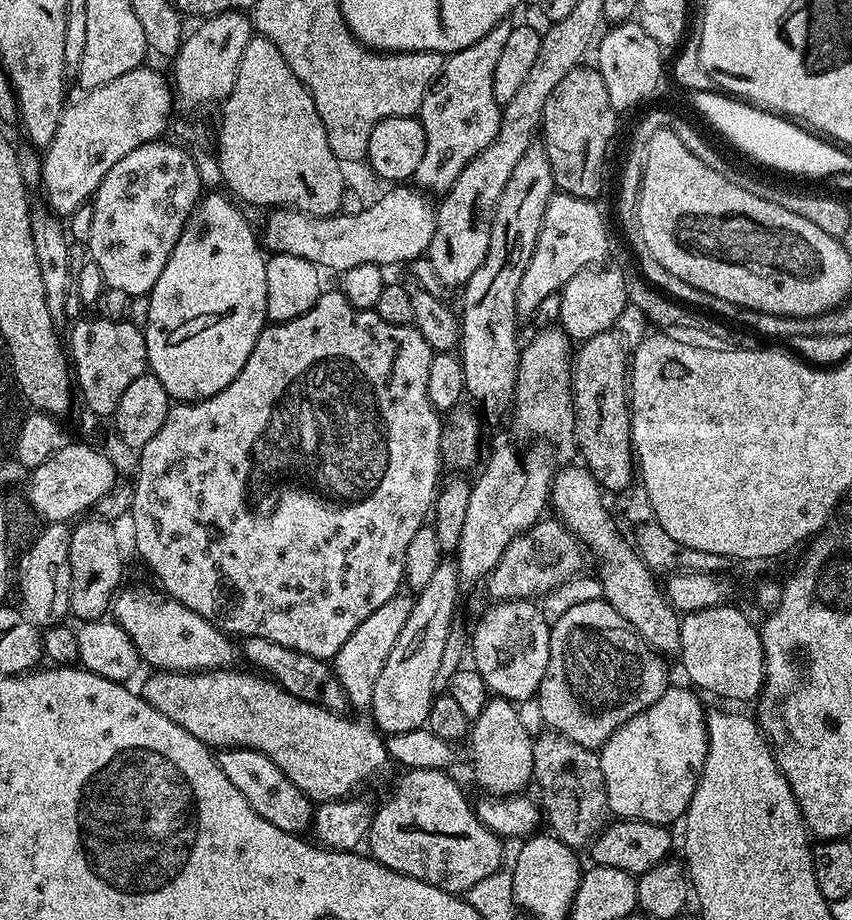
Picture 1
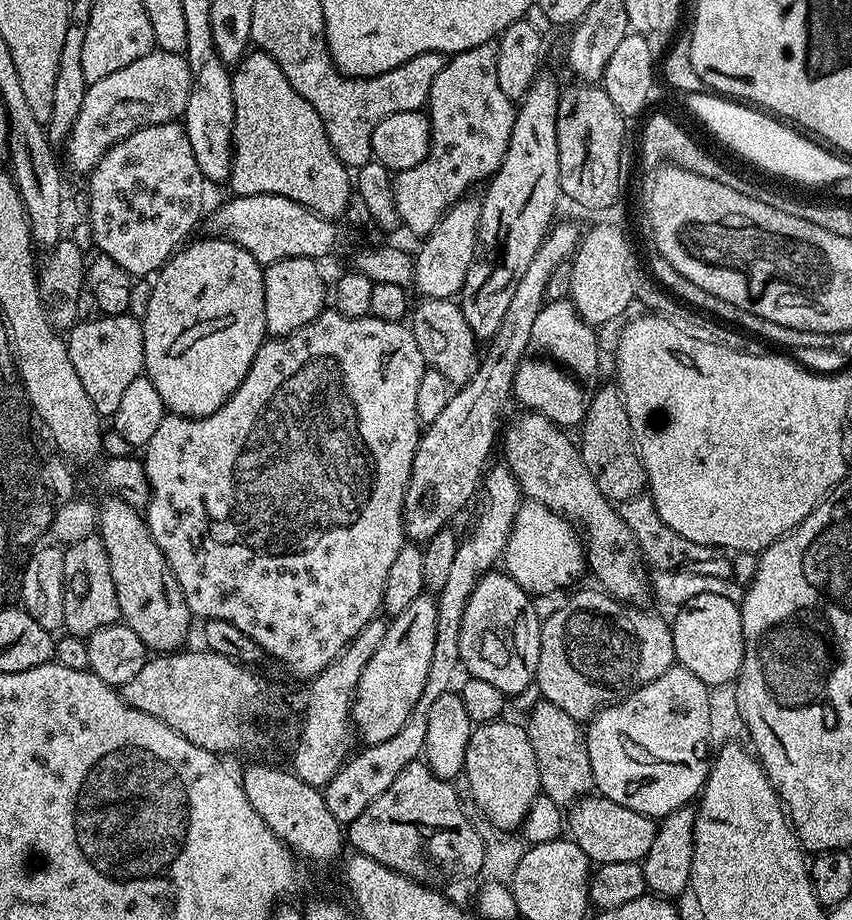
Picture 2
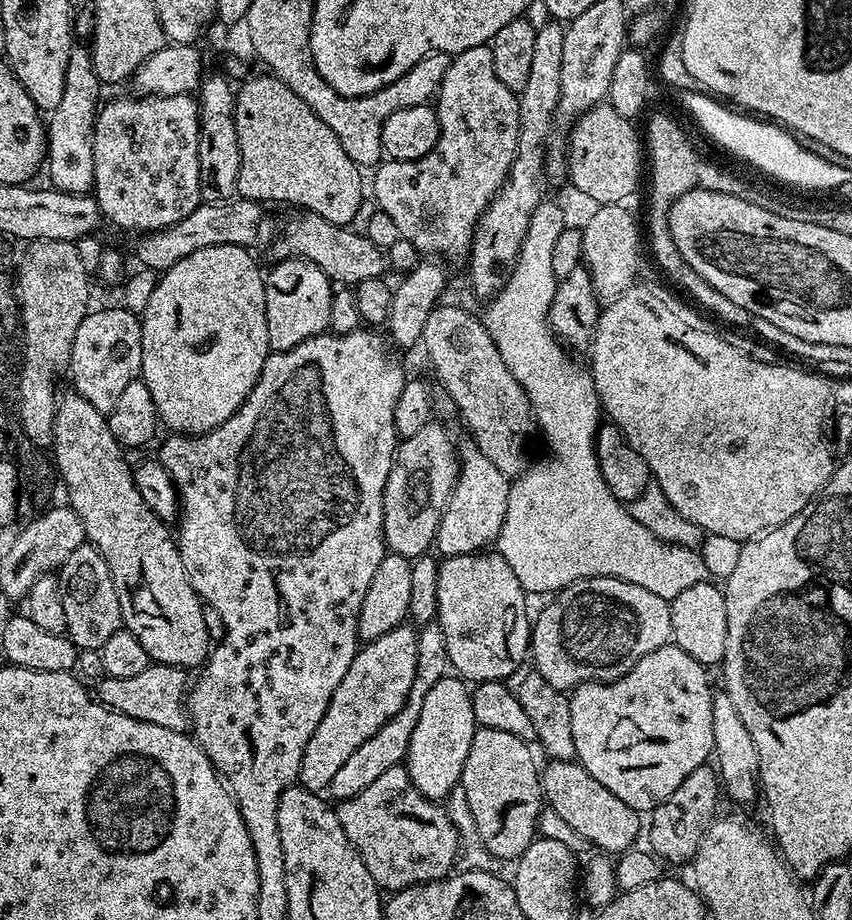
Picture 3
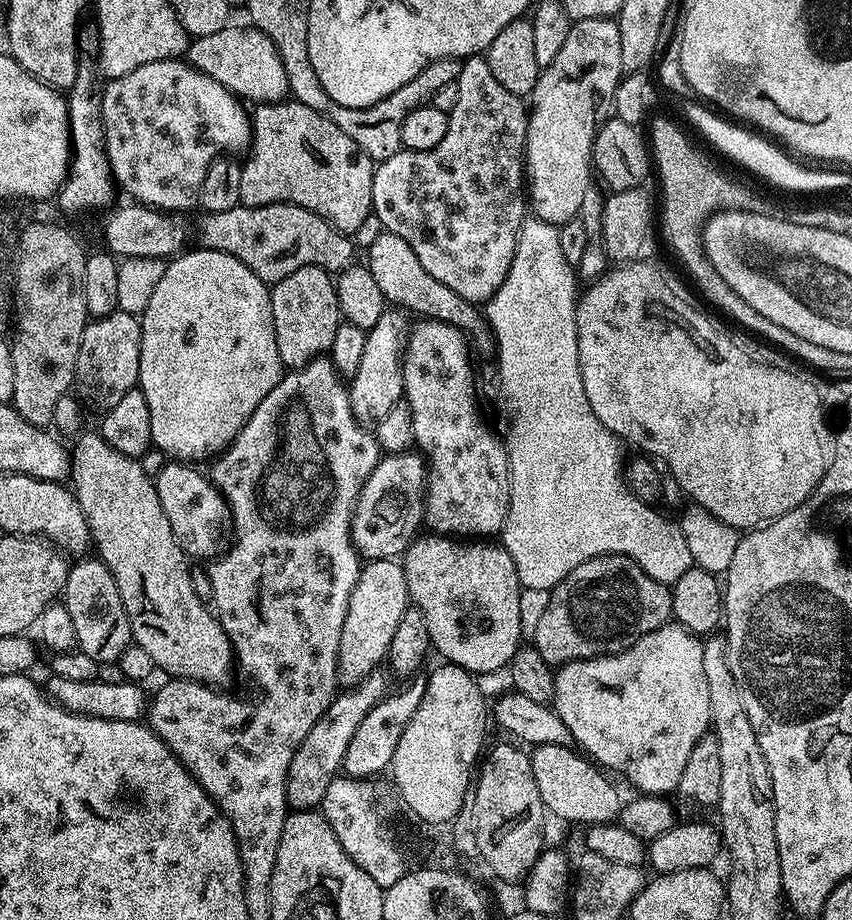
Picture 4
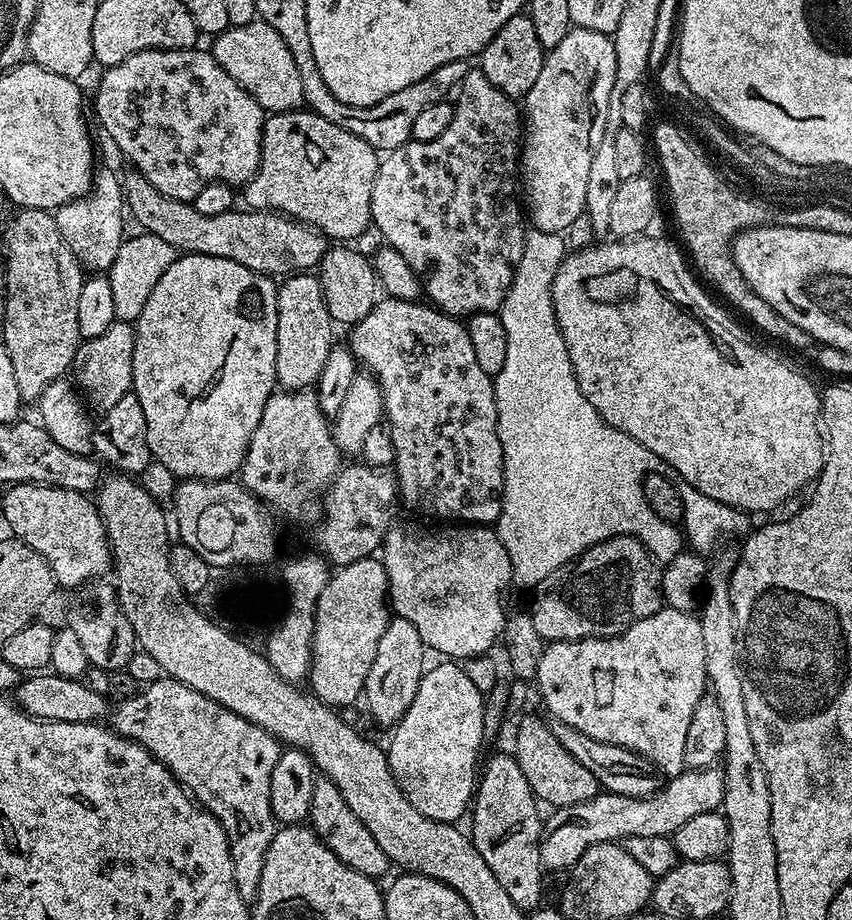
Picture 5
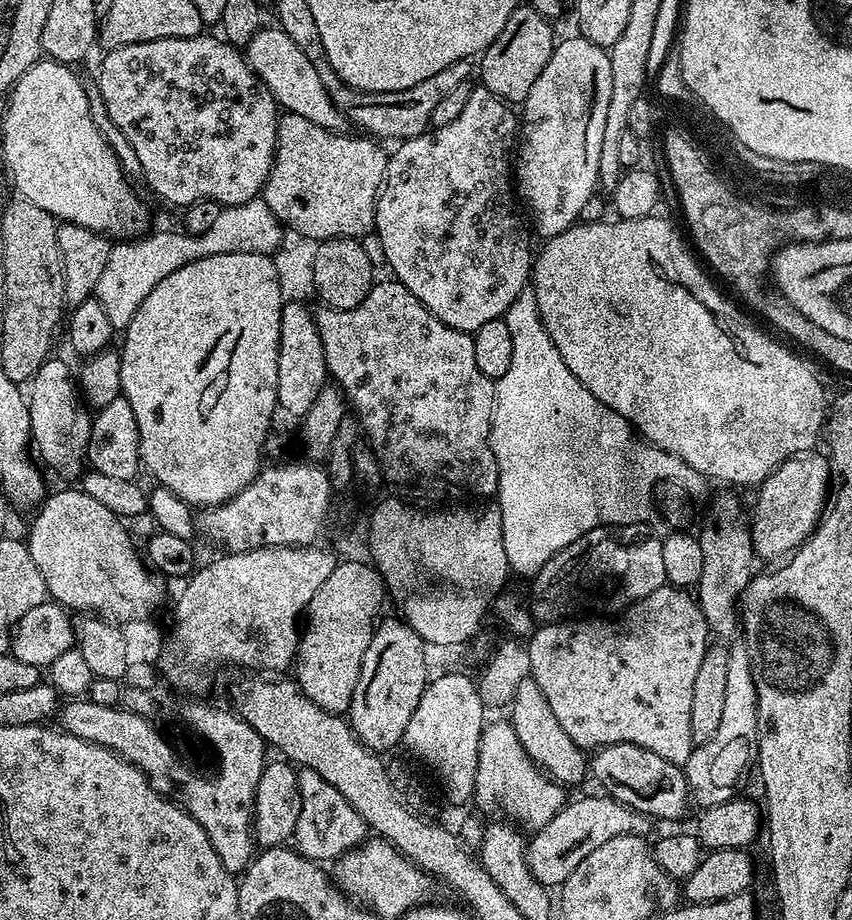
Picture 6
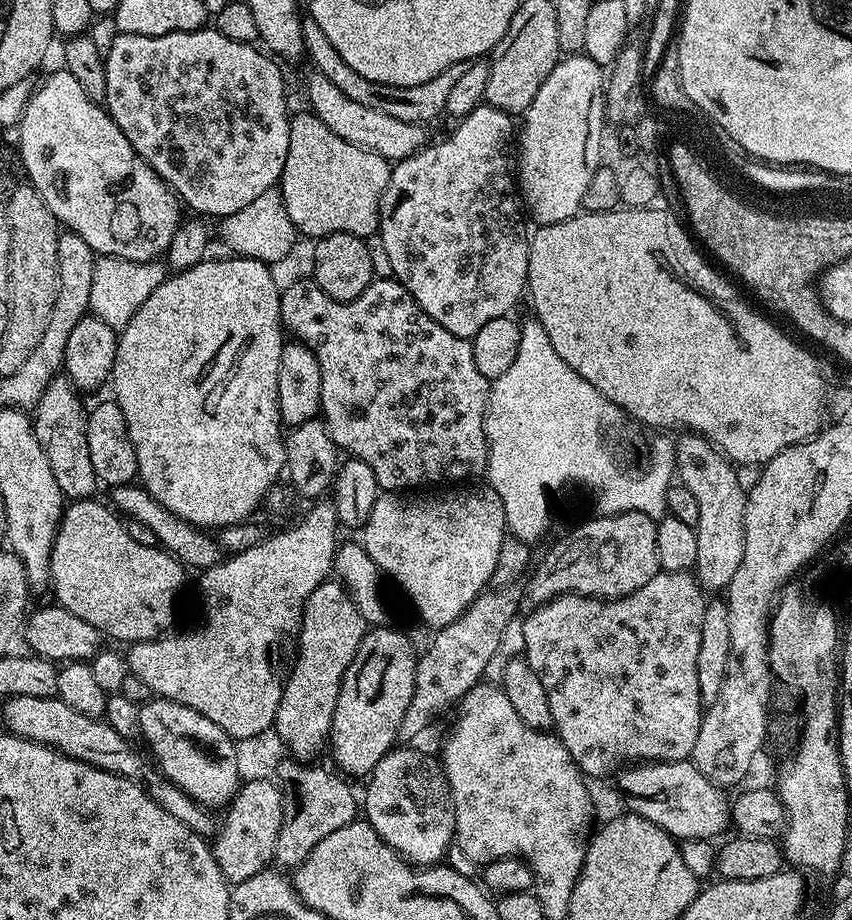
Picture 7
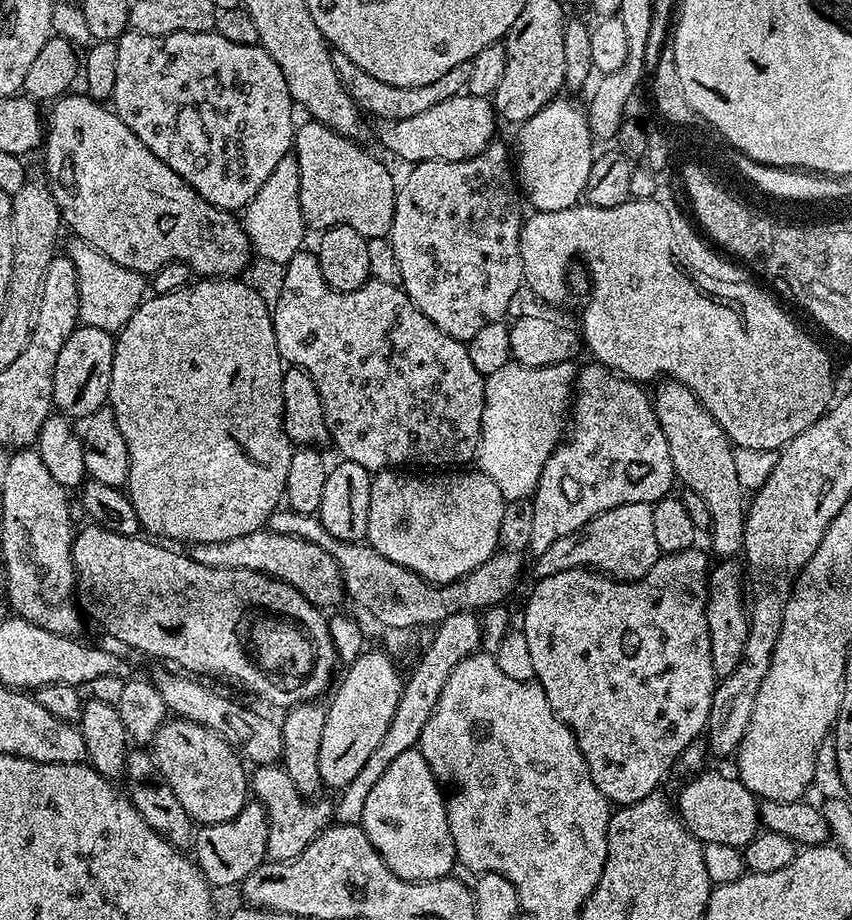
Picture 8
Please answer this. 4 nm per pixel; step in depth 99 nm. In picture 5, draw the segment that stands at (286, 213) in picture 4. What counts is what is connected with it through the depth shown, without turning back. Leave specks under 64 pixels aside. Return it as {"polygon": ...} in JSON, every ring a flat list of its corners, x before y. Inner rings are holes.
{"polygon":[[128,166,125,169,125,172,119,173,119,178,131,219,133,216,144,227,141,229,147,235,162,238,162,242,170,242,177,253,230,258,230,262,238,262,250,270,261,272,263,276,273,278,315,269,320,259,328,253,330,241,324,233,290,216,267,210,198,214,198,210,189,201,172,200,135,168]]}

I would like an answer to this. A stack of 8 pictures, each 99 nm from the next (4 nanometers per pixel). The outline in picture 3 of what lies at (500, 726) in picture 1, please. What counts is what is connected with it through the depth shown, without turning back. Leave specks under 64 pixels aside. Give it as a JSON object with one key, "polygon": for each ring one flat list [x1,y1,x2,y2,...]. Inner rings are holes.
{"polygon":[[477,727,474,742,470,742,470,754,466,758,466,766,462,766,459,787,474,813,474,822,478,822,478,834,490,850,492,856,502,862,516,862,533,840,538,836,538,825,542,811,542,772,536,768,536,760,532,757,529,741,518,738,514,734,506,734,506,730,490,730]]}

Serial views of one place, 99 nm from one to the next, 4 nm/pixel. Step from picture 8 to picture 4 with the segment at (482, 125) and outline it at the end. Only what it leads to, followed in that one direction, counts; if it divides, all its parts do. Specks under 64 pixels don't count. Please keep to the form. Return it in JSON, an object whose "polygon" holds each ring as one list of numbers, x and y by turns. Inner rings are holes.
{"polygon":[[229,26,218,30,218,34,197,36,188,45,186,60,202,74,210,74,210,78,222,82,222,86,229,88,241,101,252,100,253,105,275,104,289,95,282,58,278,58,274,42,257,28]]}

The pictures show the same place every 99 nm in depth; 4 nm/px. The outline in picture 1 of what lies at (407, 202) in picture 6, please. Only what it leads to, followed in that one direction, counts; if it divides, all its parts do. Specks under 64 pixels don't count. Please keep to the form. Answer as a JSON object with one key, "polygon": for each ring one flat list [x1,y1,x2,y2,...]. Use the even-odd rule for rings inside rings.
{"polygon":[[508,22,494,26,474,46,466,46,466,50,453,52,445,59,440,75,428,88,426,98,422,98,418,113,426,134,426,154,418,162,415,187,429,193,447,192,469,162,494,142,502,115,502,105,494,98,494,70,512,27]]}

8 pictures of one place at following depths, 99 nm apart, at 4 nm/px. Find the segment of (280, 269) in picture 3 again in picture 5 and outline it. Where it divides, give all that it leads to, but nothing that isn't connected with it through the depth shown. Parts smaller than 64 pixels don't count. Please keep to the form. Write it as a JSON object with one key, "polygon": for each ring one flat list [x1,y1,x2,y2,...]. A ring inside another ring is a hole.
{"polygon":[[292,274,283,283,276,290,278,298,276,383,284,390,308,390,322,374,322,366,326,366,326,354,330,354,334,343,332,337,334,321,326,310,319,275]]}

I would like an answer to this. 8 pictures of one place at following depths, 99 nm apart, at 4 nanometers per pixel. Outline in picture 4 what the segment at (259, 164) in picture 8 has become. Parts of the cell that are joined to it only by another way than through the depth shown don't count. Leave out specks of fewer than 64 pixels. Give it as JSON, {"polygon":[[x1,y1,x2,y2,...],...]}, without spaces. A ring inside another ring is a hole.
{"polygon":[[180,58,171,60,159,60,158,62,146,62,146,66,138,66,138,70,130,70,130,74,122,74,122,78,108,80,104,85,104,97,102,98,102,122,106,134,106,154,110,162,112,179,121,189,129,192,131,199,138,204,147,204,149,208,163,210,168,214,184,214,187,208,196,208,198,204,198,189,202,186,202,178,206,178,208,163,215,160,221,154,240,154,252,143,252,121,250,112,242,103,239,96,233,94,222,82,216,82,210,78,210,74,202,74,191,64]]}

